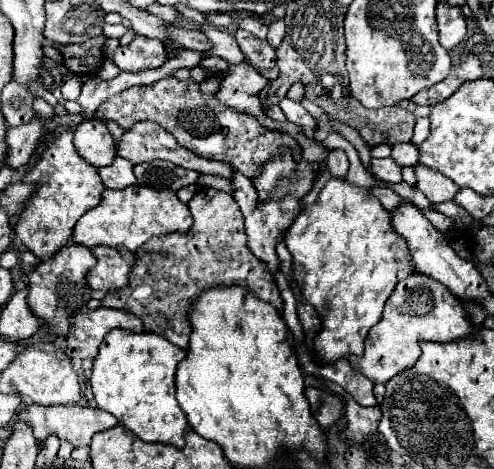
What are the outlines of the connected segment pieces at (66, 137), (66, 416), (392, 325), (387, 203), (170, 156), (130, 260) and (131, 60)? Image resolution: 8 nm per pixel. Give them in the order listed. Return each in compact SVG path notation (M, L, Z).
M63 132L57 138L43 136L41 142L45 144L45 150L41 152L39 160L29 168L29 172L23 176L23 182L35 182L37 188L17 216L15 234L37 258L47 260L69 242L77 220L89 208L101 202L105 186L97 170L93 166L87 166L87 162L75 152L73 132Z
M33 404L25 412L19 414L19 420L27 422L33 428L35 438L39 442L43 442L51 432L57 432L57 436L61 440L67 440L73 446L89 446L93 434L109 430L109 428L119 424L113 414L99 410L99 408L87 408L87 406L79 408L79 406L37 406L37 404Z
M411 274L401 280L385 304L379 324L375 324L365 340L363 356L347 356L351 366L371 382L389 382L395 374L411 368L419 358L419 340L451 342L473 332L461 302L437 280L425 274Z
M375 186L371 192L373 192L373 196L377 196L377 198L381 200L383 208L385 208L387 212L391 212L391 214L399 208L399 202L403 202L403 198L401 198L399 194L395 194L393 190L389 190L389 188L379 188L379 186Z
M149 120L135 122L135 126L131 126L131 130L125 130L115 148L117 148L117 156L121 156L121 158L125 158L125 160L129 160L133 164L143 164L143 162L153 162L153 160L167 160L167 162L173 162L177 166L197 170L201 174L219 174L223 178L231 176L231 166L229 164L217 162L217 160L199 158L197 154L191 154L189 150L179 146L175 142L175 138L171 134L167 134L167 130L163 130L163 126L159 126L157 122L149 122Z
M107 246L93 250L97 264L87 272L87 286L101 290L119 290L129 282L129 270L135 264L133 254Z
M135 36L127 46L119 46L111 62L121 72L141 72L141 70L153 70L159 68L167 60L165 46L159 40Z

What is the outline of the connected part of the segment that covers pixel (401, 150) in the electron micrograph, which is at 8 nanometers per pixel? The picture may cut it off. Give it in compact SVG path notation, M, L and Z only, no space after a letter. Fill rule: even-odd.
M397 144L393 148L391 158L395 162L399 162L399 166L415 166L415 162L419 158L419 150L415 148L415 144Z

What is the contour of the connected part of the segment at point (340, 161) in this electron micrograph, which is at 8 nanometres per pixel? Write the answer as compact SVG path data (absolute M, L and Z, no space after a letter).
M331 150L327 156L327 170L331 176L337 178L345 178L347 170L349 170L349 160L347 154L343 150Z

